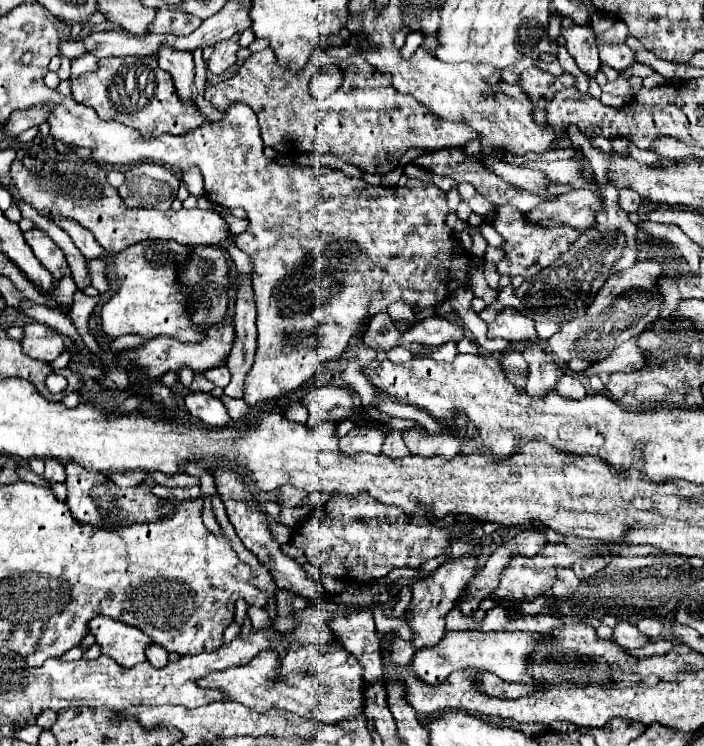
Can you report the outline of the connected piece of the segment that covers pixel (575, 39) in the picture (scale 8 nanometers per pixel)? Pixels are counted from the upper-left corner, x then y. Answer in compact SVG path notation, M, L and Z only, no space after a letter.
M575 25L571 29L561 29L561 35L565 37L565 47L575 59L577 67L587 75L595 77L601 61L599 61L599 51L595 45L595 33L587 25Z

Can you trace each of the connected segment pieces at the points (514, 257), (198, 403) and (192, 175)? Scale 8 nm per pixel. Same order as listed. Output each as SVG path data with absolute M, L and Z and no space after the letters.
M499 207L497 209L497 219L495 219L495 229L503 235L505 239L505 259L501 263L497 263L497 271L501 275L521 275L525 279L531 279L535 273L539 273L541 269L549 267L561 253L565 253L569 249L569 245L577 239L579 231L571 229L571 227L561 227L561 229L537 229L527 225L527 221L523 219L523 213L513 209L513 207Z
M189 393L185 405L193 417L197 417L209 429L223 429L233 423L225 405L209 393Z
M189 169L185 175L183 175L183 183L187 185L189 193L193 195L203 195L203 177L199 173L199 169Z

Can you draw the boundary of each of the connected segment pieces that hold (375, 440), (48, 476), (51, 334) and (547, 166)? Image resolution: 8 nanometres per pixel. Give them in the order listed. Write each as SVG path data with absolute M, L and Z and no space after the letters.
M359 429L350 431L340 441L340 450L344 456L356 454L381 454L385 433L381 429Z
M47 459L47 461L45 461L43 479L45 479L49 485L55 485L55 483L65 483L63 463L61 463L61 461L57 461L57 459Z
M29 323L29 325L25 325L23 331L25 331L23 341L21 341L23 351L33 359L51 363L65 349L61 335L55 333L51 327L45 327L41 323Z
M571 149L565 151L549 151L543 155L523 155L523 157L513 157L513 155L505 155L505 161L517 167L529 167L529 169L541 169L545 171L555 183L563 183L563 185L571 185L575 189L595 189L595 183L583 181L581 171L579 171L579 163L573 157Z

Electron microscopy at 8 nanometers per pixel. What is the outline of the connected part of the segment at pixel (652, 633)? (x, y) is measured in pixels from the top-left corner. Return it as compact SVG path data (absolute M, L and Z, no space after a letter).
M643 617L635 625L647 637L659 637L661 635L661 629L663 629L663 625L655 617Z

